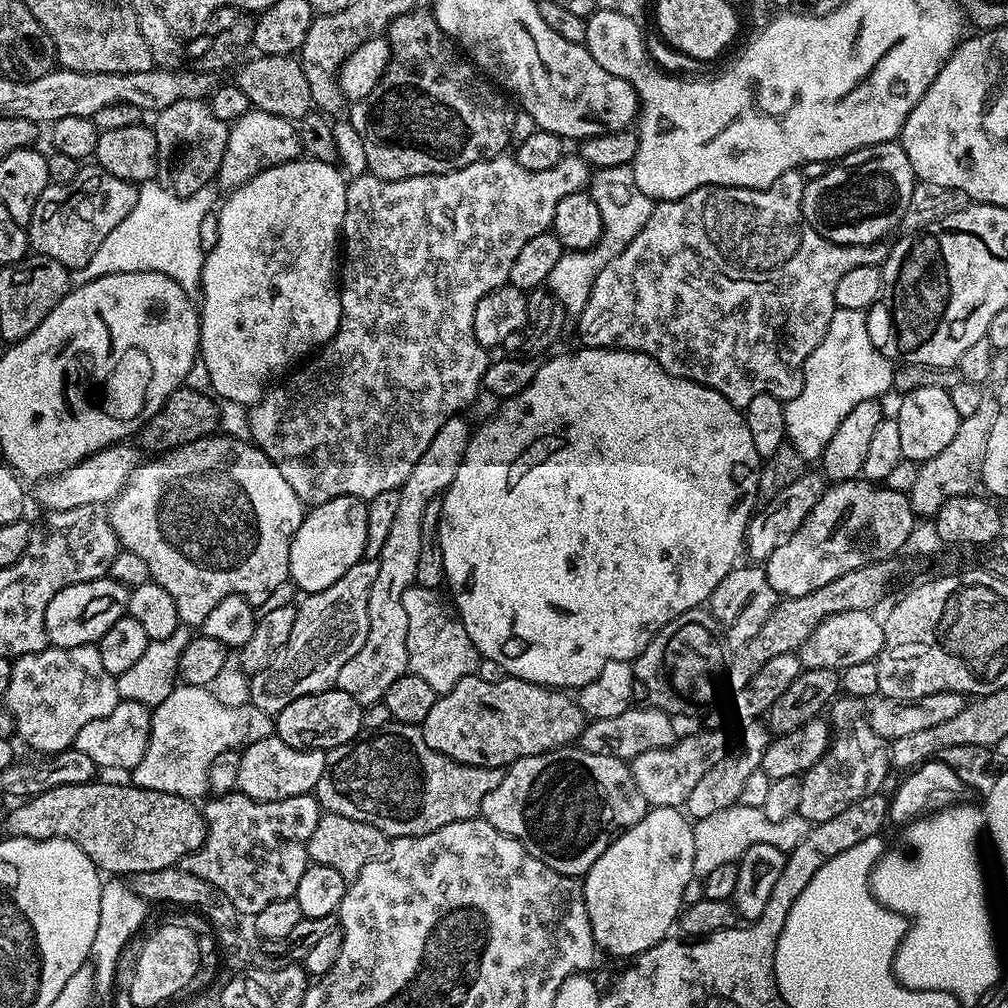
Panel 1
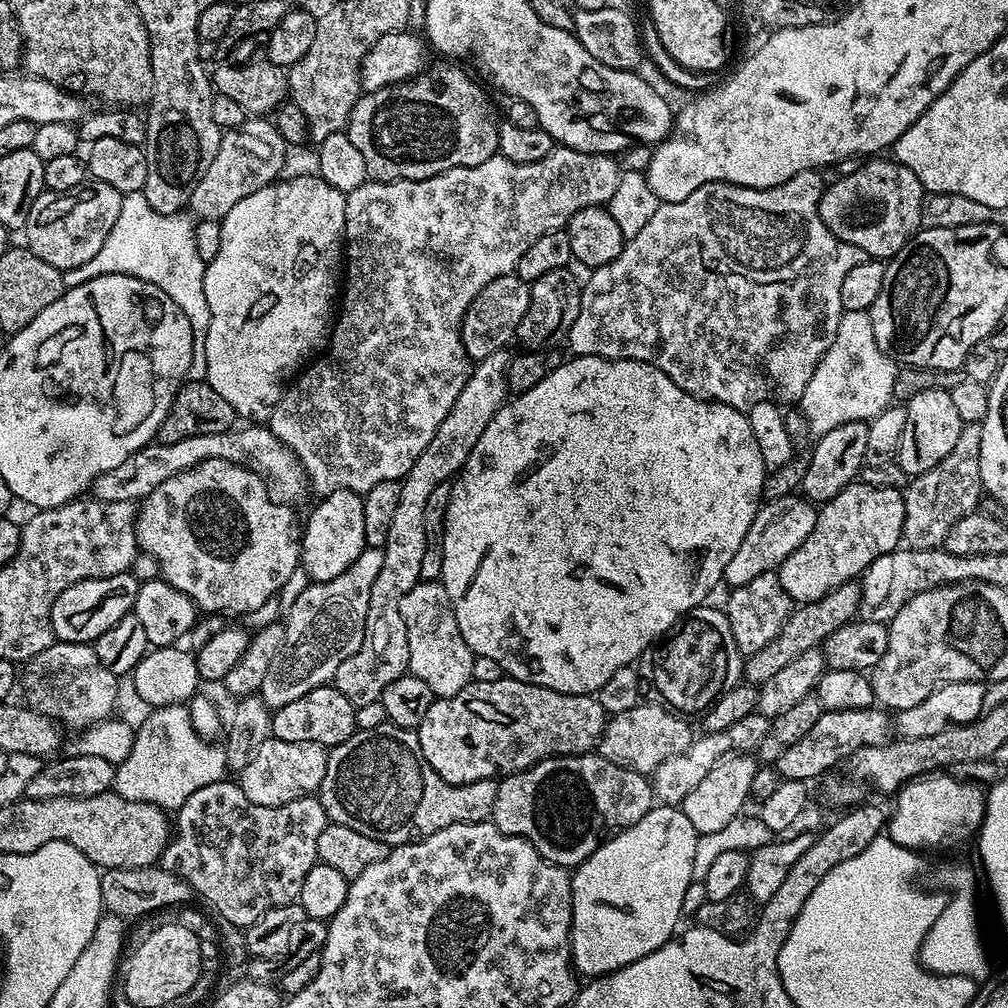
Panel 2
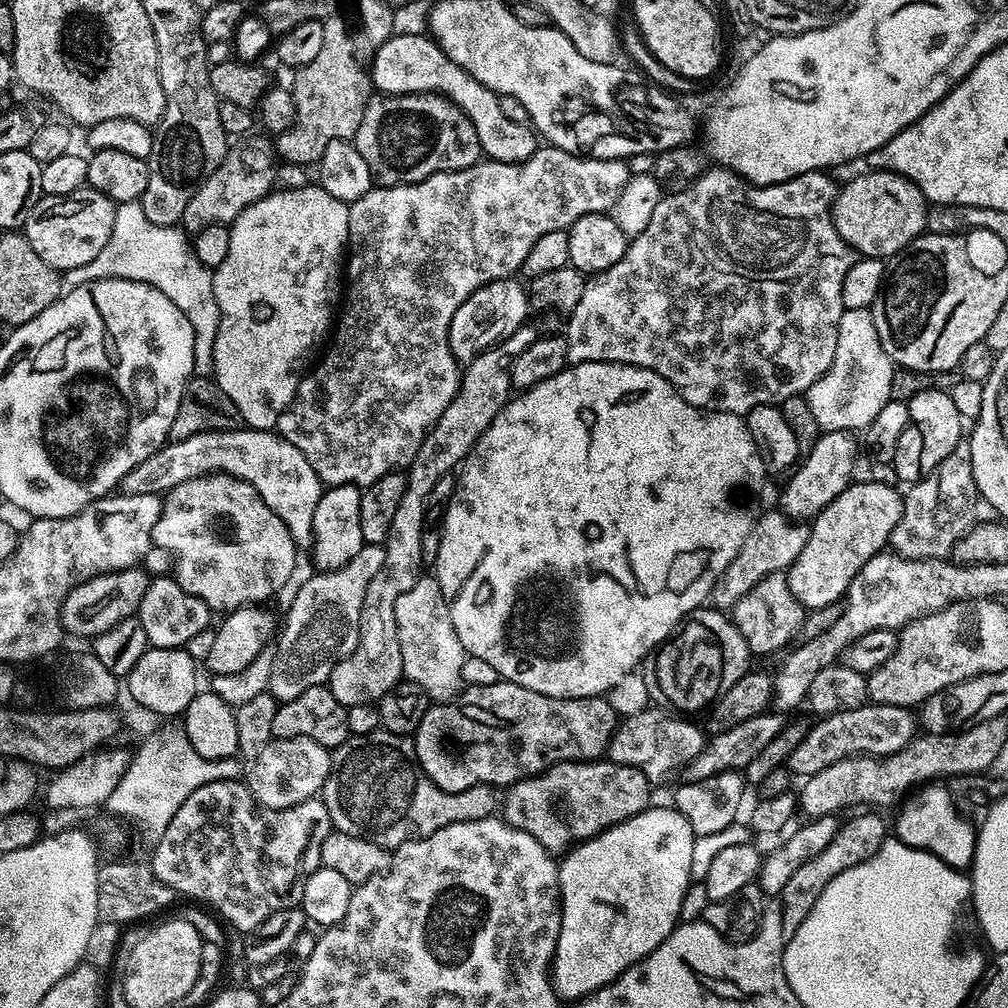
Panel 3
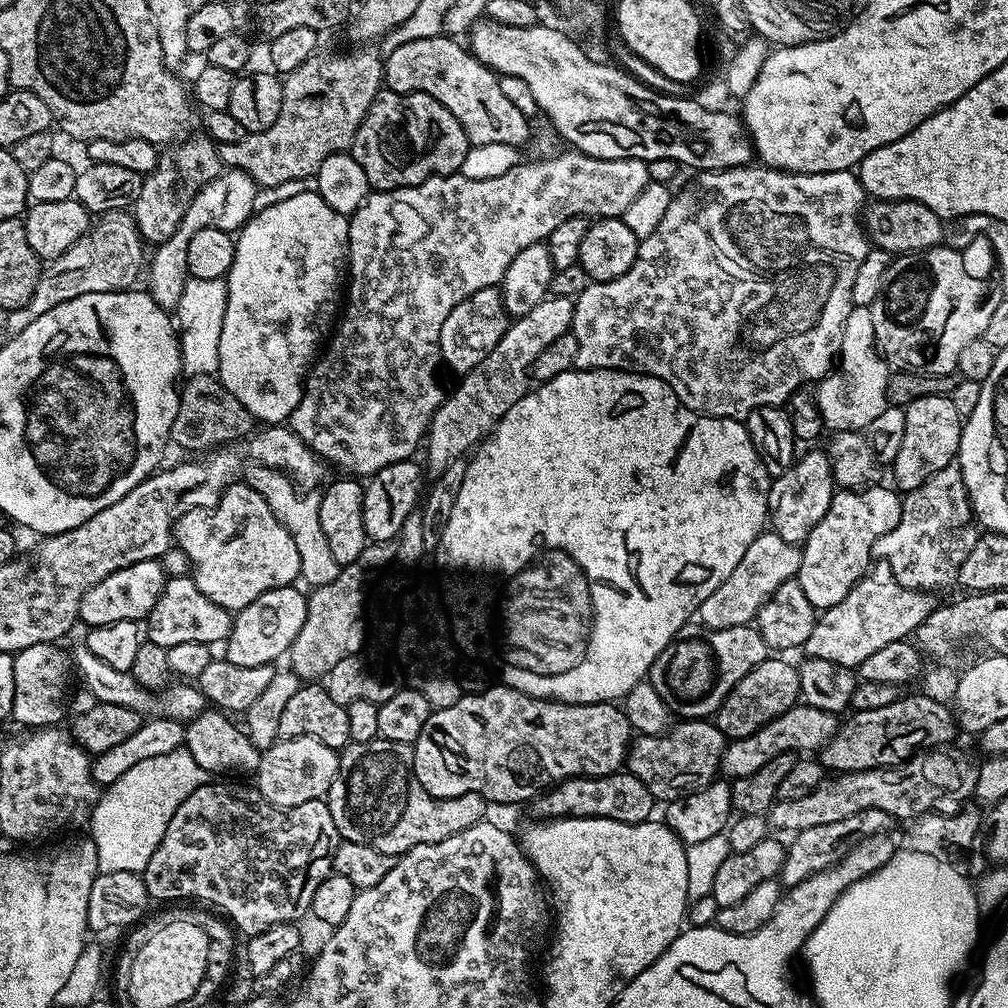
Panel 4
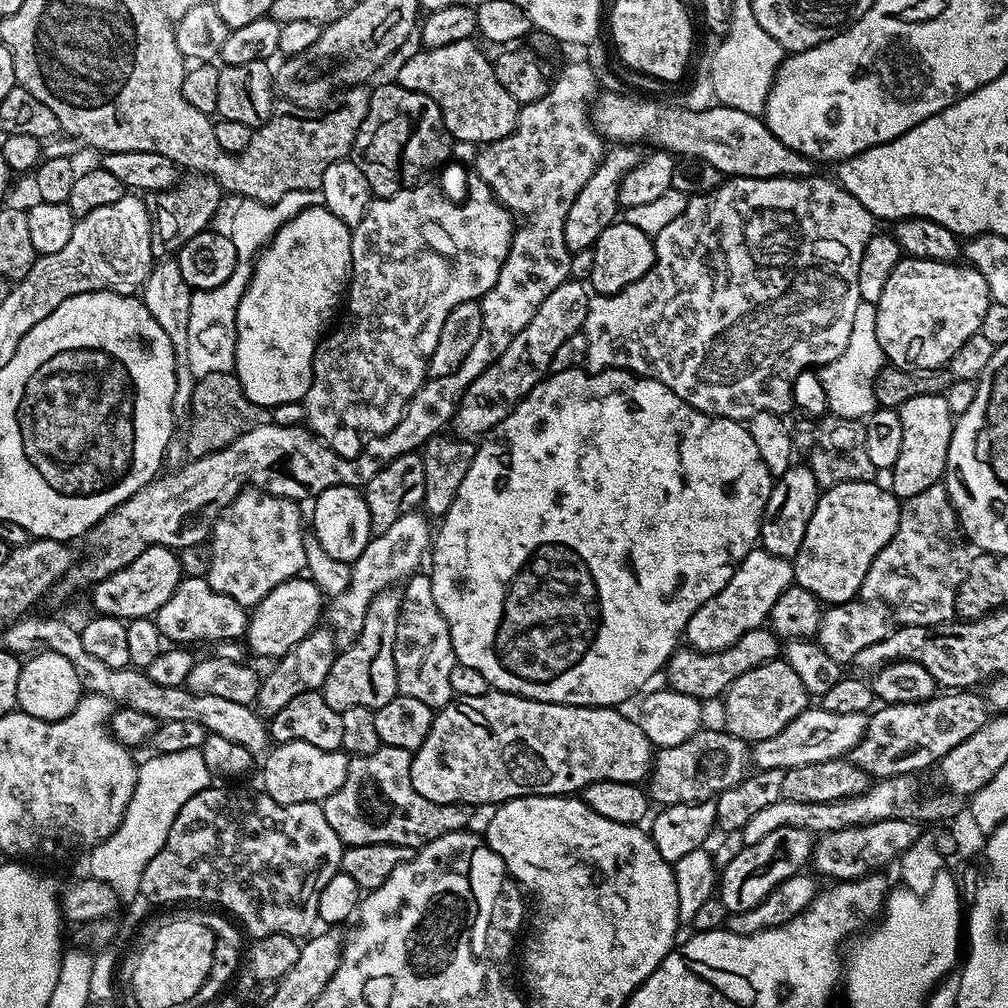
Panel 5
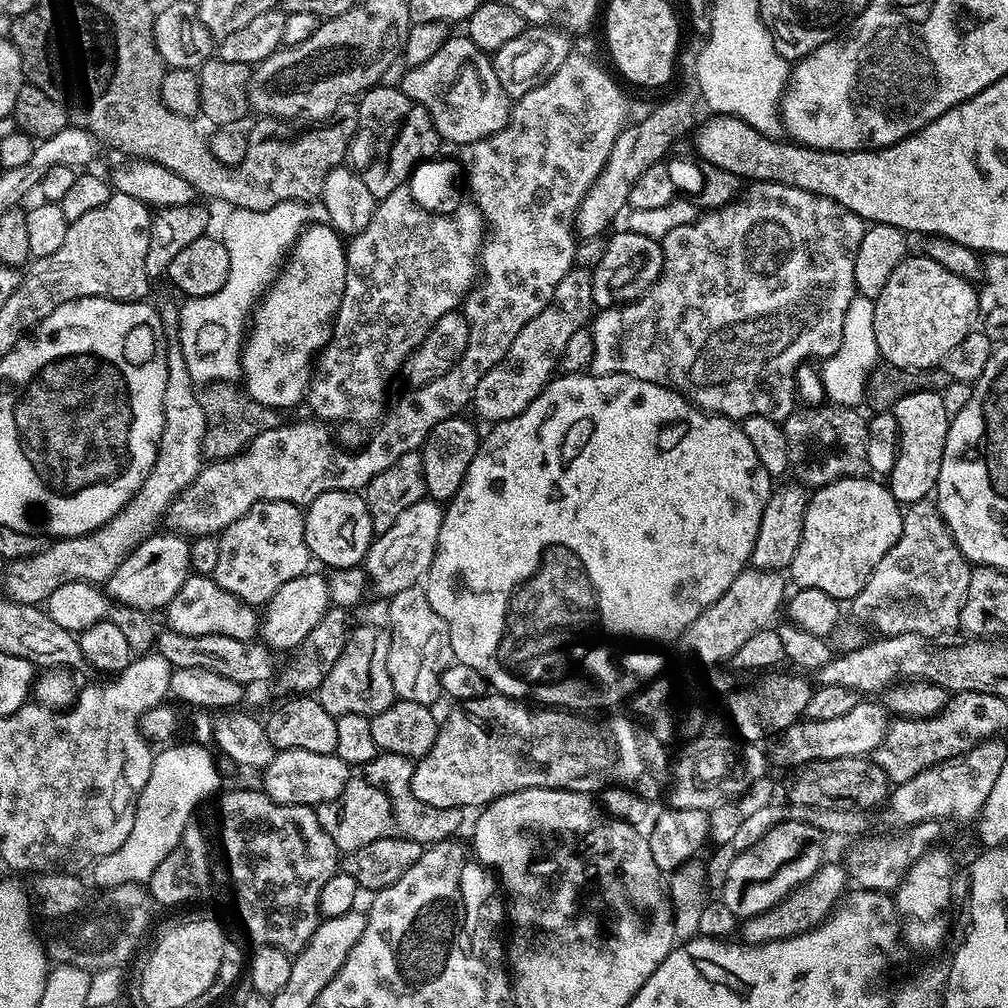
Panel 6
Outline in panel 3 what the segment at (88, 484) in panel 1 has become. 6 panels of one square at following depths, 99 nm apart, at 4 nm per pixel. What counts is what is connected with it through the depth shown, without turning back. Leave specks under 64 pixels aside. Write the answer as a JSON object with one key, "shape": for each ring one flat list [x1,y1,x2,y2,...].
{"shape":[[241,426,229,432,203,432,190,438,165,442,146,462,138,462,130,474,120,482,119,491,130,494,166,494,190,478,223,474,233,476,242,482,252,484,254,490,286,522,290,538,294,538,297,549,311,549,314,542,314,510,318,510,320,496,326,491,314,466,306,462,306,454,298,450,283,436,272,430]]}

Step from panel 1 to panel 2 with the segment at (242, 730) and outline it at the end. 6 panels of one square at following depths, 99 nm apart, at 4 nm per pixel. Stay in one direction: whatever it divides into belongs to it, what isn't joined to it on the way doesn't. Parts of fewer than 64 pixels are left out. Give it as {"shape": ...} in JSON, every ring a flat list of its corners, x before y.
{"shape":[[184,704,162,705,153,707,148,717,135,729,133,748,129,756,116,765,116,783,114,791,122,798,130,798,134,802,150,802,154,806,165,810,178,810,190,798,193,788,210,786,214,782,225,779,229,771,228,764,224,761,223,751,213,746,196,732,191,724,191,714]]}

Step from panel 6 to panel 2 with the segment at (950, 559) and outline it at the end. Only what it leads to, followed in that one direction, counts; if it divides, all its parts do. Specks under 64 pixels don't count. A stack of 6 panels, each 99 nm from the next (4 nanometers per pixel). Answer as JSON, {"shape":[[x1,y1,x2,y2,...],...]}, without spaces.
{"shape":[[966,424,962,434,958,434,958,442,938,466,926,470,926,474,915,477,904,494,904,521,902,522,902,540,909,548,941,547,950,534,950,526,958,522,966,514,977,511,981,507,982,466,980,451,982,450,982,430,980,424]]}

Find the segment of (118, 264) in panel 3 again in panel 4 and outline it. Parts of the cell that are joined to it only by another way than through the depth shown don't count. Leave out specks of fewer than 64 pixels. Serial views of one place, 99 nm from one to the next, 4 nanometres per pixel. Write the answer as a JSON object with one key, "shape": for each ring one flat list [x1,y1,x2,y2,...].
{"shape":[[191,278,190,286,182,290,182,298,178,298,174,316,178,321,180,337,180,367,185,377,206,376,210,370,216,368,216,349,218,338,222,338,222,322,226,318,227,301,227,279]]}

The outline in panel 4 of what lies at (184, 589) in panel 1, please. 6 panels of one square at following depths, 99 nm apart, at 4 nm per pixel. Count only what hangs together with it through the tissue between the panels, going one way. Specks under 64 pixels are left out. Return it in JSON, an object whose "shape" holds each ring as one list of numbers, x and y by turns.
{"shape":[[243,482,229,484,212,508,181,511,174,521,174,544,190,558,190,575,198,590,233,614,266,590,295,585,300,574,294,538,274,518,266,498]]}

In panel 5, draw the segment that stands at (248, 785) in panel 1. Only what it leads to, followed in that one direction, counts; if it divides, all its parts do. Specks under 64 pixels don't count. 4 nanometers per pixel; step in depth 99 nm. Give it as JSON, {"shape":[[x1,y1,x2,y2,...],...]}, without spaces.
{"shape":[[286,742,276,744,264,758,262,788,279,804,323,802,327,796,334,794,334,790,338,790,338,786,342,786,342,782,346,782,349,757,343,751,318,750,318,746,310,746,310,742]]}

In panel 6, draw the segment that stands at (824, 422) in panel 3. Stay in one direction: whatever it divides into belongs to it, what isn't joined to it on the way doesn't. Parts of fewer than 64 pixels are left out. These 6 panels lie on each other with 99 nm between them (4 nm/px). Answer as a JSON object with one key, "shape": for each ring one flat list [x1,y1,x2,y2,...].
{"shape":[[857,294,846,306,846,322,842,322,842,342,834,354,823,361,823,366,819,369,821,382,824,384,825,397,833,404,841,404,847,408,854,408,864,404,864,391,868,375,872,373,880,360,880,351,878,350,878,338,874,338,874,306,875,299,871,296,861,296]]}

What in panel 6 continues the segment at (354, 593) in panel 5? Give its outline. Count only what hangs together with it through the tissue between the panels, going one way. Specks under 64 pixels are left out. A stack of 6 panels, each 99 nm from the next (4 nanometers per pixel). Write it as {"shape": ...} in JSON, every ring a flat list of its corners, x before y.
{"shape":[[425,498,414,502,410,510,404,511,390,530,379,533,368,548,368,555,362,561,362,567,368,573,374,588,391,598,398,590,415,588,428,575,428,567,438,546,438,534,442,530,444,508,437,501]]}

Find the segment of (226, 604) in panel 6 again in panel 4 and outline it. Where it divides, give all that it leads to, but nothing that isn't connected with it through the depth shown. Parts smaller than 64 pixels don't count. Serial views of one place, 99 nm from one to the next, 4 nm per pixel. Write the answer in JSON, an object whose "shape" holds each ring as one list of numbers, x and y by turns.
{"shape":[[191,575,173,580,165,579,162,594,154,602,154,610,150,610,146,617,146,640,165,649,179,646,181,642,220,646,227,641,233,619,233,613,218,606,218,602,210,602,210,598,206,598,202,590,198,590]]}

